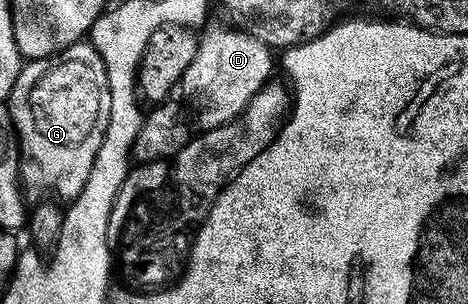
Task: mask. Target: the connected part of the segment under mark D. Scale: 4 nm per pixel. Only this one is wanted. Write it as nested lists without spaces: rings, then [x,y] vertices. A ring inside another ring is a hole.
[[[236,26],[213,27],[197,40],[197,52],[187,65],[179,87],[191,98],[201,98],[205,104],[197,115],[198,128],[208,129],[230,123],[242,115],[245,106],[259,93],[263,84],[270,82],[274,52],[263,41]]]

